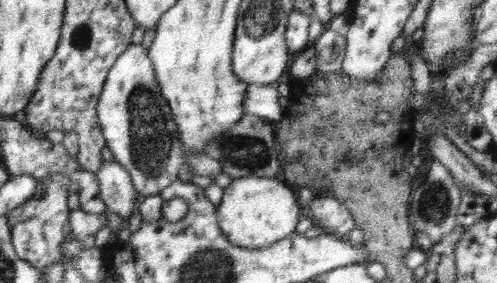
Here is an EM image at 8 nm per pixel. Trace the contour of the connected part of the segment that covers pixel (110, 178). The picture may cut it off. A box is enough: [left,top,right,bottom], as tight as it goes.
[96,161,138,226]

